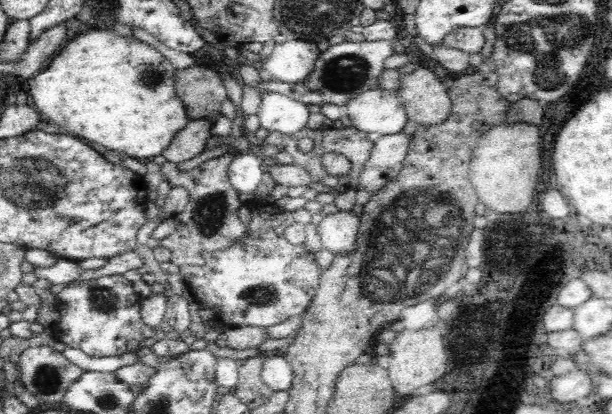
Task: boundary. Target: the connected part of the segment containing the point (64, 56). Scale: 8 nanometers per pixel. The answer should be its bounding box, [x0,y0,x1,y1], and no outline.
[27,28,191,159]

